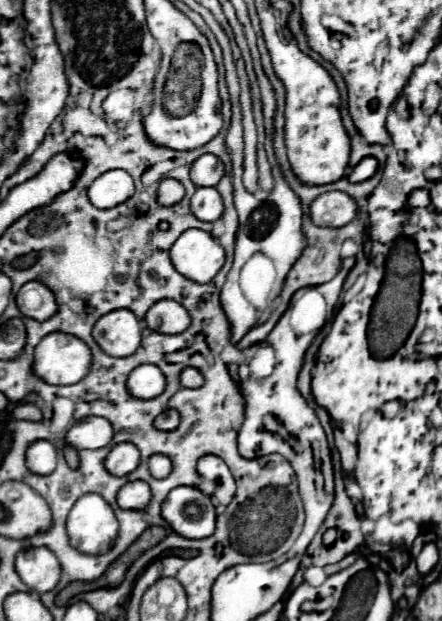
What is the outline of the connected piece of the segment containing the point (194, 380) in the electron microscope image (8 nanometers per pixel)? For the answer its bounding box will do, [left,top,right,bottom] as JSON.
[180,368,204,388]

